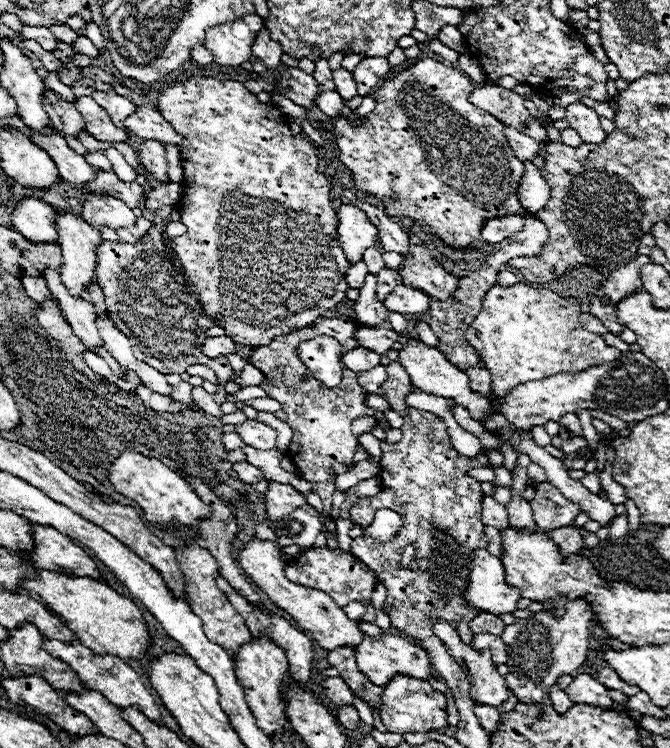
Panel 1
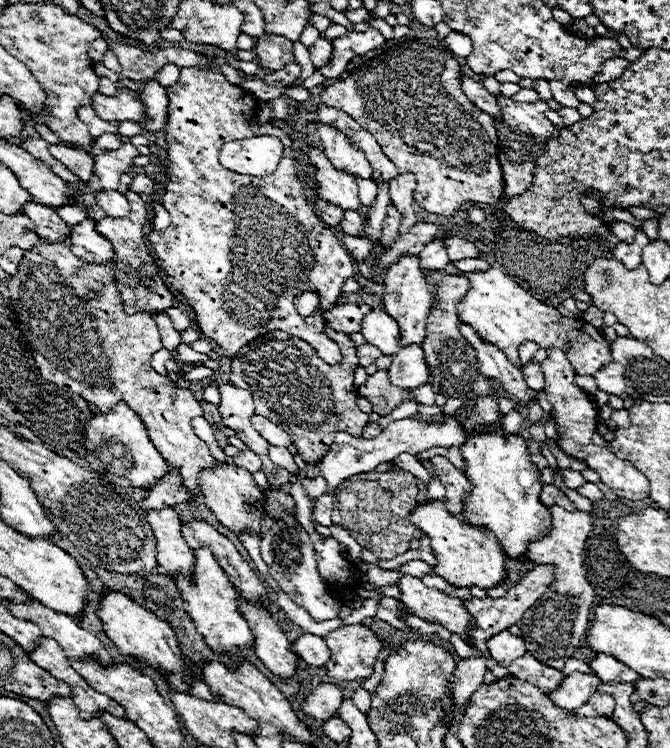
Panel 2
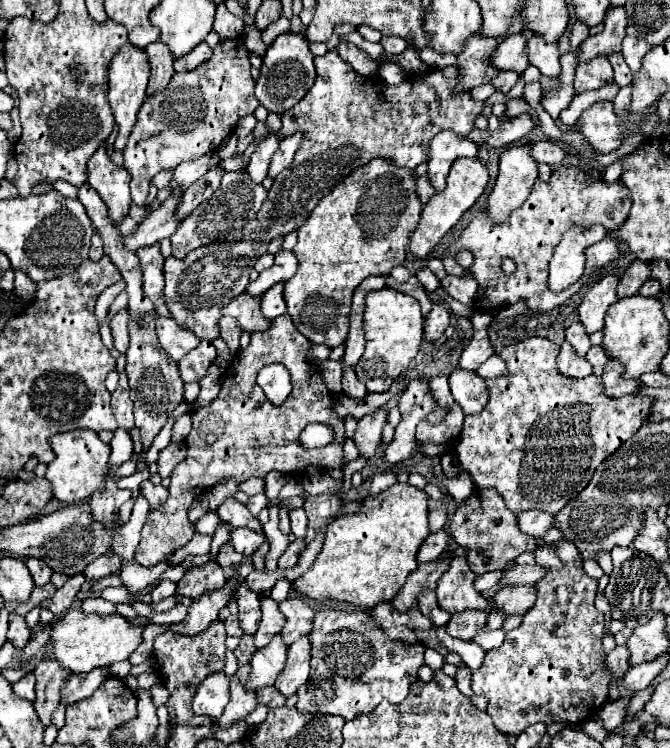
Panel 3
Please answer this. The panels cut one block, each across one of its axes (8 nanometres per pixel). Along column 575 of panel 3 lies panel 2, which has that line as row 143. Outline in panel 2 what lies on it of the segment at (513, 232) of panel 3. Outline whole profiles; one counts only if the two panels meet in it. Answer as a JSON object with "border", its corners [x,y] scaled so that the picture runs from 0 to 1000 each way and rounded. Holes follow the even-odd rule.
{"border":[[[272,91],[269,104],[260,115],[248,118],[251,126],[251,163],[248,163],[248,193],[251,193],[251,233],[248,259],[242,262],[242,275],[254,283],[257,299],[245,307],[227,307],[221,324],[230,340],[239,345],[245,364],[254,369],[257,382],[284,401],[296,422],[296,436],[334,465],[334,476],[349,479],[355,468],[379,455],[382,449],[400,447],[406,441],[430,444],[463,460],[472,473],[487,487],[507,487],[510,471],[499,455],[490,455],[484,444],[484,425],[469,417],[469,422],[448,422],[439,412],[439,398],[457,388],[472,388],[478,398],[478,414],[490,414],[501,406],[510,393],[510,380],[528,369],[528,348],[496,307],[478,294],[472,275],[457,265],[454,251],[442,235],[436,187],[430,179],[412,168],[376,166],[385,150],[385,134],[364,123],[361,118],[340,112],[328,96]],[[364,182],[418,182],[424,190],[424,211],[418,217],[415,233],[406,235],[364,235],[334,225],[325,217],[325,203],[343,187]]]}

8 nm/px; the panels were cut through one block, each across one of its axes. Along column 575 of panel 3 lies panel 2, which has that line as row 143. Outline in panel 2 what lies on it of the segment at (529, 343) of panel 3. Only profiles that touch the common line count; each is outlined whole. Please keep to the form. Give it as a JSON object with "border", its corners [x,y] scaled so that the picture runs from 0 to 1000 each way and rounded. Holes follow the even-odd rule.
{"border":[[[645,51],[576,53],[570,64],[519,86],[519,96],[501,112],[481,118],[478,131],[487,142],[525,155],[570,195],[570,203],[591,219],[597,233],[618,233],[618,267],[642,286],[678,289],[696,270],[737,275],[752,259],[752,238],[743,214],[743,176],[734,155],[713,147],[690,123],[690,88],[678,72]]]}

